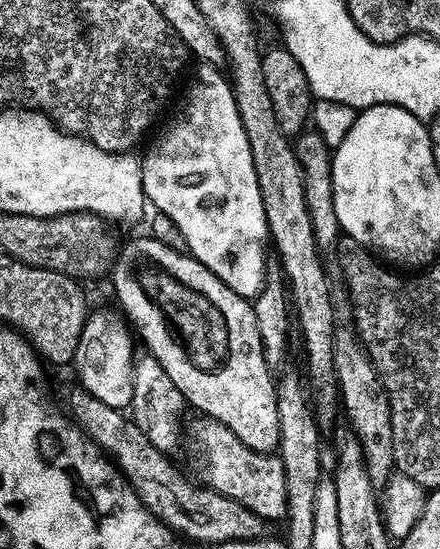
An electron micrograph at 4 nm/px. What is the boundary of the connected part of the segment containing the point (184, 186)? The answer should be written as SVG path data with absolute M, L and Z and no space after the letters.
M200 63L197 66L196 79L200 83L196 83L188 91L188 96L184 99L184 104L180 107L180 112L176 115L176 120L168 127L168 132L160 139L157 147L149 149L140 159L140 172L142 173L142 185L144 186L144 197L149 204L156 206L155 210L159 214L165 215L174 221L174 225L178 225L178 229L182 229L182 237L186 237L186 245L193 259L196 259L202 265L206 265L206 269L210 269L214 274L225 283L228 287L236 287L238 281L236 279L256 279L263 280L264 265L266 262L266 254L264 255L264 239L269 238L268 222L266 221L266 213L262 205L262 193L258 189L258 177L254 173L254 161L250 157L250 141L246 141L246 129L242 129L242 121L238 113L238 105L234 101L234 93L232 92L231 82L227 78L224 79L221 68L212 67L208 63Z

